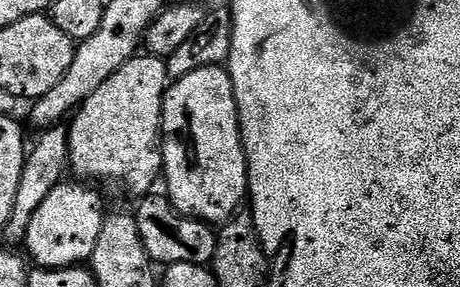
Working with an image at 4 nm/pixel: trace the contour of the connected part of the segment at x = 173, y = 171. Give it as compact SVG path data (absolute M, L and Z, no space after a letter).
M223 67L203 68L202 70L194 70L194 74L186 74L186 78L181 80L173 80L168 85L168 91L164 93L164 113L162 114L162 122L160 127L163 132L162 147L164 150L164 170L162 173L163 183L168 183L166 195L172 204L177 208L183 216L192 216L195 220L204 220L210 225L220 226L224 221L231 220L233 216L241 211L240 203L245 203L248 196L248 159L244 153L242 146L242 134L240 133L240 115L238 114L238 106L234 98L234 86L232 85L232 77L228 75Z

